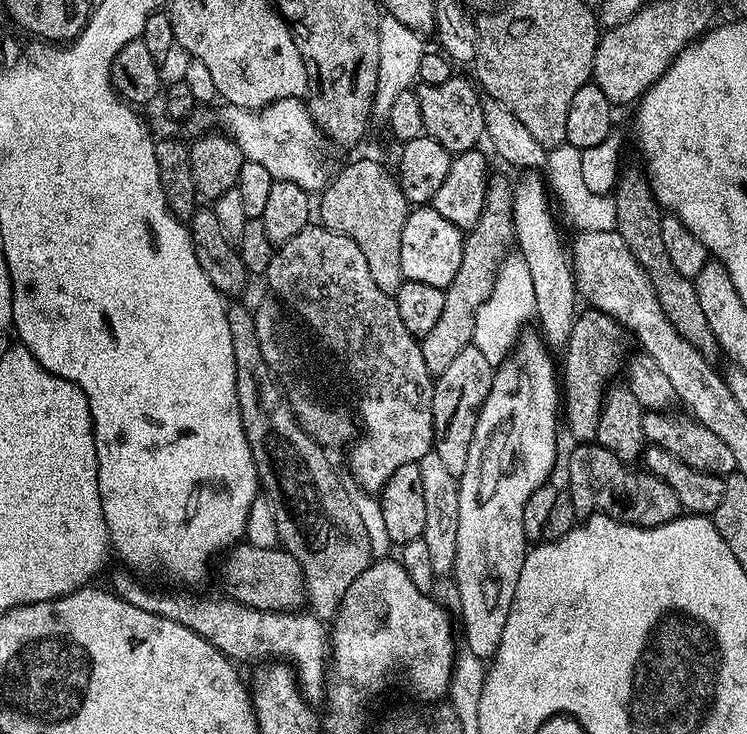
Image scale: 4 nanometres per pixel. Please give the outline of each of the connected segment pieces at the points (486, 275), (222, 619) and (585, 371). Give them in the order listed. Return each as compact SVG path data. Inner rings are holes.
M489 175L486 202L482 206L482 214L478 218L475 228L464 237L464 250L462 266L458 274L454 274L454 282L444 289L446 306L442 306L442 315L434 330L420 340L422 359L426 361L426 370L430 370L432 377L442 374L442 370L450 367L454 357L459 354L467 344L472 343L474 326L476 325L476 310L480 303L490 298L490 290L494 290L496 271L500 269L502 253L513 247L516 239L514 222L512 221L512 190L513 185L508 184L504 176ZM503 248L508 248L504 249ZM501 251L501 252L500 252Z
M123 571L113 578L110 588L116 595L130 602L130 606L138 606L150 614L170 618L194 630L233 662L260 660L263 656L281 656L284 659L281 661L294 666L296 683L309 704L316 706L319 705L319 700L321 703L325 699L326 673L330 668L330 632L319 616L308 610L263 612L251 608L249 604L240 604L234 599L221 598L219 595L187 596L184 592L155 592L142 581L135 580L131 571Z
M587 310L588 312L581 311L579 315L576 317L576 321L574 322L574 326L570 330L570 338L568 339L568 343L566 347L563 349L562 355L564 355L564 364L562 360L562 410L566 412L566 416L568 418L568 432L573 436L573 441L576 442L592 442L596 439L596 431L598 430L598 418L600 417L600 411L602 410L602 406L604 405L604 398L606 395L606 385L608 379L611 378L612 375L615 374L616 371L621 371L622 361L625 359L624 356L624 344L620 341L620 332L622 333L621 325L618 324L615 320L612 319L611 316L607 316L606 313L601 312L599 310Z

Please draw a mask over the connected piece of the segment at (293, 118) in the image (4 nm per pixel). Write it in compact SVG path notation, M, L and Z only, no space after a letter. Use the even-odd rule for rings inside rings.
M286 98L259 110L233 104L224 104L221 109L219 127L236 141L245 160L262 162L262 166L270 170L273 180L294 182L294 186L302 186L309 194L319 193L327 185L330 171L324 157L326 137L312 120L303 99Z

